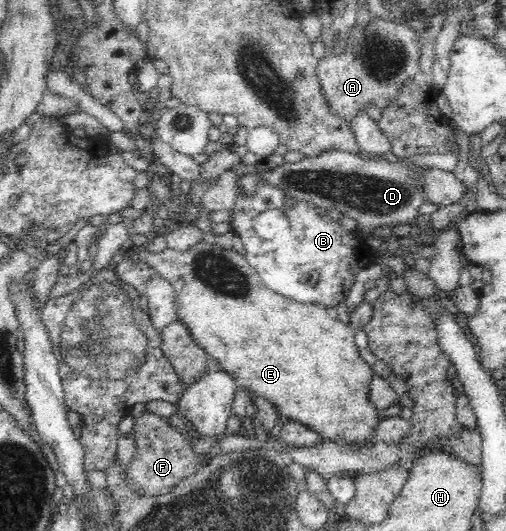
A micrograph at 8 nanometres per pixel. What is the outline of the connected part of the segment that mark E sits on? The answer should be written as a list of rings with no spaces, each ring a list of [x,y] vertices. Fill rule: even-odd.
[[[207,233],[205,238],[199,239],[195,245],[191,245],[185,251],[175,251],[174,249],[166,248],[161,252],[154,253],[149,252],[145,248],[140,250],[144,261],[157,272],[157,275],[165,278],[173,286],[173,290],[175,290],[175,302],[177,302],[177,319],[185,321],[185,326],[189,328],[194,341],[197,341],[198,345],[204,347],[204,351],[211,360],[217,362],[217,365],[226,373],[239,376],[239,379],[243,380],[243,384],[252,388],[253,393],[271,402],[283,420],[299,422],[299,424],[312,429],[312,431],[320,435],[321,442],[332,441],[332,443],[337,443],[338,445],[373,444],[377,440],[377,425],[382,419],[379,417],[380,411],[370,402],[370,384],[375,376],[373,369],[360,357],[359,349],[357,349],[355,343],[355,331],[351,330],[350,325],[343,324],[338,318],[329,315],[329,308],[327,307],[297,304],[271,291],[262,282],[258,271],[248,264],[244,255],[239,254],[233,249],[222,248],[214,238],[214,233]]]

